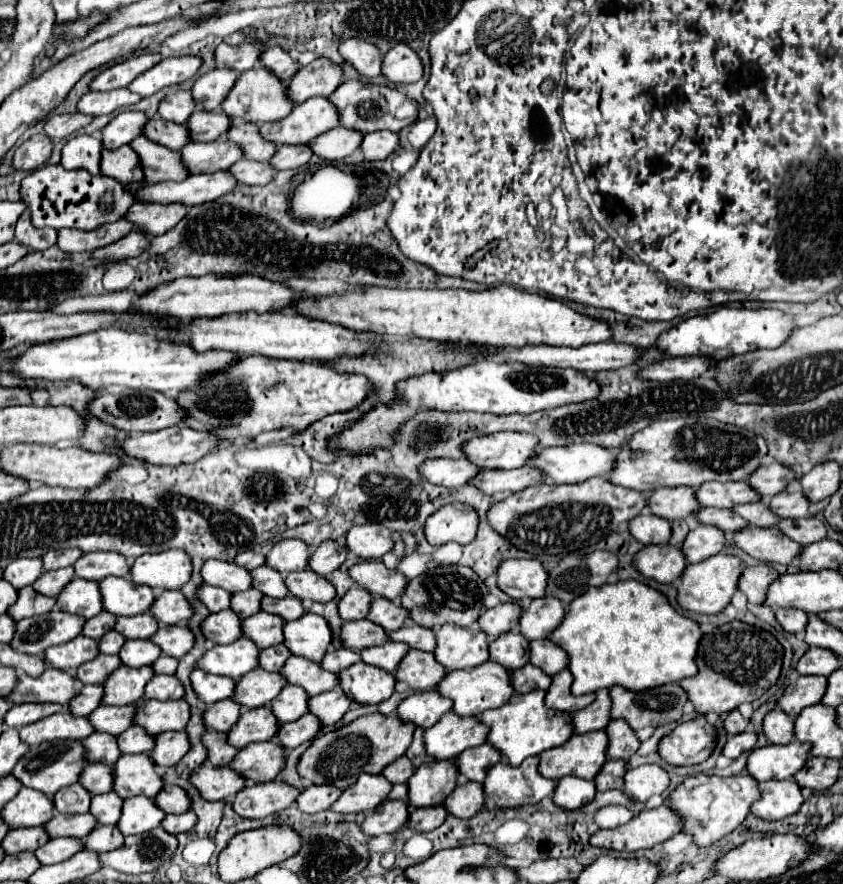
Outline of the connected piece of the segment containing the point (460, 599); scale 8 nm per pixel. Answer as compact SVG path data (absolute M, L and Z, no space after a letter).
M448 566L448 568L430 568L418 578L412 578L408 582L406 592L402 594L402 606L410 610L410 618L426 628L440 628L442 624L458 624L458 626L470 626L474 624L484 606L484 598L488 594L488 588L484 580L472 572L466 566Z

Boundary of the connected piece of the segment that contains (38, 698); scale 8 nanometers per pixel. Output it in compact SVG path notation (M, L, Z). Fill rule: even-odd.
M48 666L40 676L32 678L28 674L18 676L18 686L8 696L14 704L24 702L58 702L68 708L68 702L80 694L80 684L76 676Z

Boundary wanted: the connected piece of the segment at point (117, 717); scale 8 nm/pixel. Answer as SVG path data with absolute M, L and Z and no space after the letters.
M136 702L128 706L98 706L88 716L88 720L98 732L116 736L128 730L128 726L132 726L132 714L136 714L136 706Z

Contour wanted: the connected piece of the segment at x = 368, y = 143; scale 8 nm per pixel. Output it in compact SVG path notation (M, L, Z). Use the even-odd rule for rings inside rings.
M382 130L380 134L366 134L360 148L366 160L384 160L396 152L398 144L400 144L398 134L392 134L390 130Z

